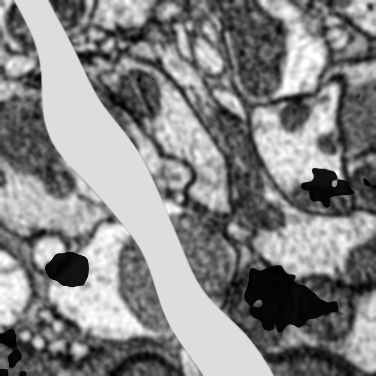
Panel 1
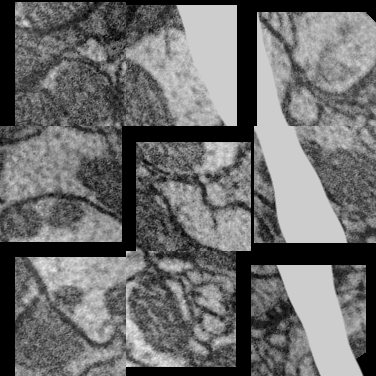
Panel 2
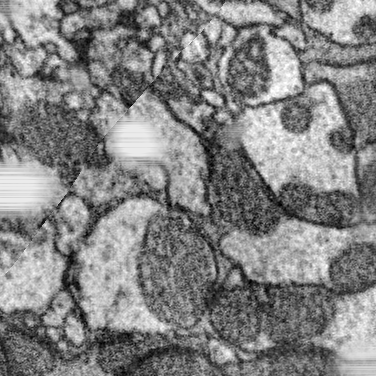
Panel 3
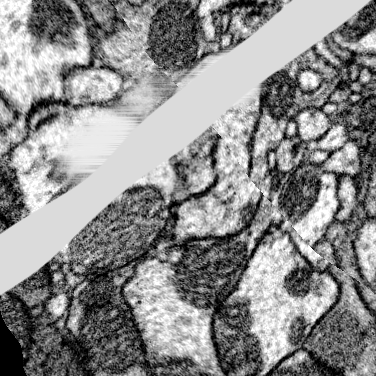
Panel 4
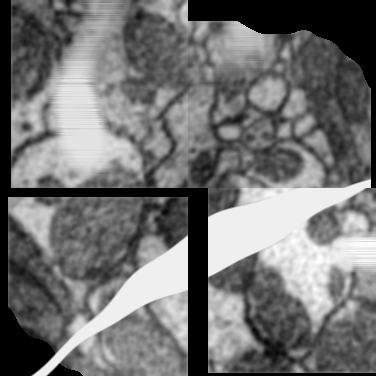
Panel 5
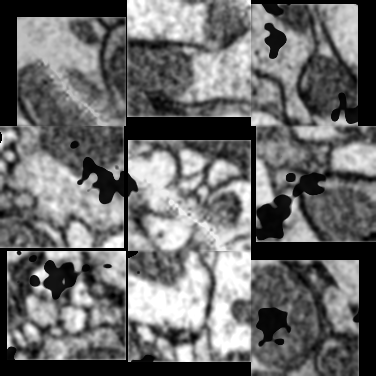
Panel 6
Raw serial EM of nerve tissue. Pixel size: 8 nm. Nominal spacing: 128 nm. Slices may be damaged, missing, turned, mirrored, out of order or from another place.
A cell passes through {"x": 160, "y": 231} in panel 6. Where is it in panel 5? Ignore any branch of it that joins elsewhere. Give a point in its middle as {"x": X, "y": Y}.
{"x": 230, "y": 132}

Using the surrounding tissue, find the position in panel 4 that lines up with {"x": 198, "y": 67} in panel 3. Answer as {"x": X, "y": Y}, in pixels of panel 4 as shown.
{"x": 296, "y": 144}

